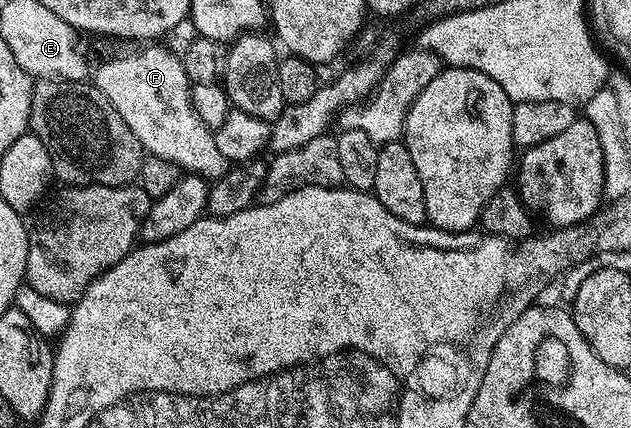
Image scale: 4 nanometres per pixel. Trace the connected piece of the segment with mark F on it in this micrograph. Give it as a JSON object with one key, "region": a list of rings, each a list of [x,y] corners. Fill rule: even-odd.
{"region":[[[142,46],[139,52],[106,60],[94,72],[92,83],[112,102],[116,114],[128,122],[149,155],[172,162],[179,170],[201,176],[207,182],[220,180],[228,170],[224,154],[216,147],[213,131],[196,118],[190,101],[191,82],[182,68],[182,56],[158,46]]]}

